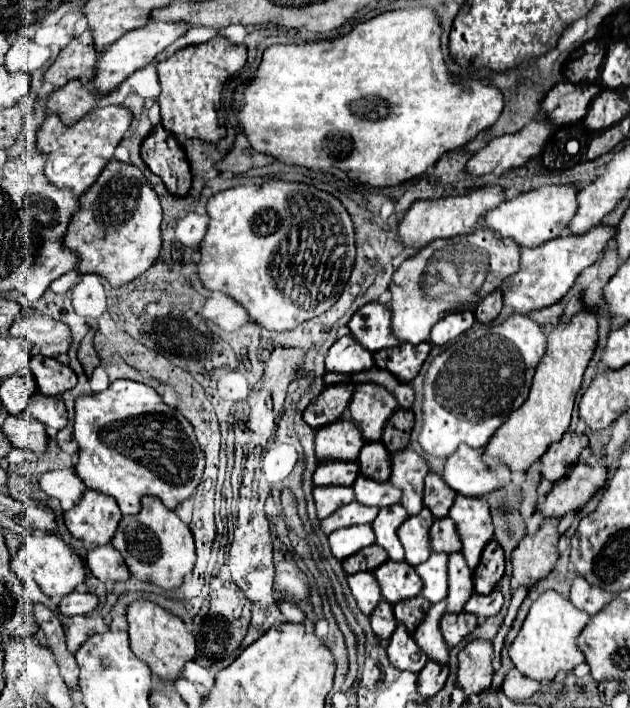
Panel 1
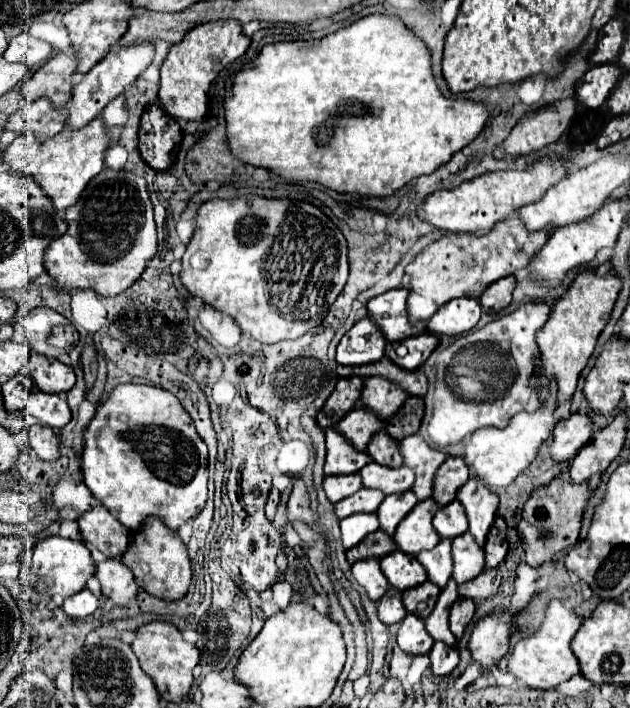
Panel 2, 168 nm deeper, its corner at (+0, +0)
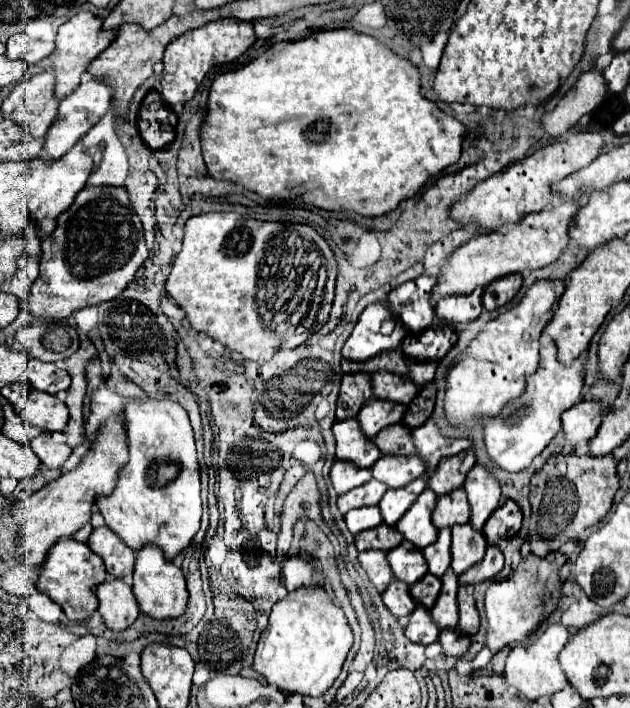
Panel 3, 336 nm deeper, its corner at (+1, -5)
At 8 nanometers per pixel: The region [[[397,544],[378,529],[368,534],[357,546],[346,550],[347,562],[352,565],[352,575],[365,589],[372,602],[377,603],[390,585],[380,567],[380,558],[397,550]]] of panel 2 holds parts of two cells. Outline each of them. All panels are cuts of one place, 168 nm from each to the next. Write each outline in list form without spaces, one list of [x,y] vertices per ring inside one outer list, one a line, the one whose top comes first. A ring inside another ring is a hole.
[[[378,529],[373,534],[368,534],[357,546],[346,550],[346,558],[349,564],[355,564],[361,560],[380,559],[397,550],[397,544],[391,537],[386,537],[382,530]]]
[[[368,559],[355,562],[351,567],[352,575],[357,583],[365,589],[372,602],[377,603],[387,592],[390,585],[380,567],[380,559]]]

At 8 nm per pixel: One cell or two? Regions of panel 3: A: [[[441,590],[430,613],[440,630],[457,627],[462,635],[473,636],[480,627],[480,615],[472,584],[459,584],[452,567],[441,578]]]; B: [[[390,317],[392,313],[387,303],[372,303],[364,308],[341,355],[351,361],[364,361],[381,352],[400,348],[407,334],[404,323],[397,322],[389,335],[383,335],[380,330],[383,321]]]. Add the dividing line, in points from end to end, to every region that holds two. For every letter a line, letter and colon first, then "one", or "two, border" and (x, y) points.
A: two, border (459, 584), (456, 592), (458, 607), (457, 626)
B: one

